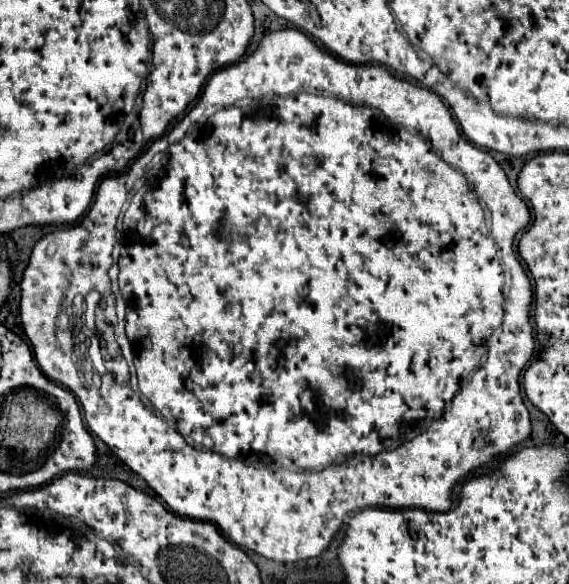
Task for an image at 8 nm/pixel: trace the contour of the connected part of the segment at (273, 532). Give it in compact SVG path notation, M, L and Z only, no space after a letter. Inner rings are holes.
M282 29L264 35L258 49L250 57L218 69L206 83L204 93L192 111L178 121L170 133L152 141L152 145L140 157L128 167L128 171L112 175L100 183L94 205L82 217L82 223L60 227L44 235L34 245L30 263L24 269L20 283L20 317L22 329L32 341L34 357L42 373L52 381L66 385L66 389L78 397L88 429L98 435L128 467L142 475L142 479L172 507L174 513L190 519L210 521L226 537L230 537L232 543L262 557L282 563L302 561L318 557L330 545L344 517L354 509L376 505L390 509L418 507L424 511L448 511L452 505L450 493L458 479L466 479L476 469L488 465L496 455L508 453L514 445L530 437L530 419L520 397L519 379L520 371L526 367L535 349L536 336L530 319L533 292L528 275L514 251L516 233L528 227L530 211L526 203L520 201L508 183L504 169L492 159L492 155L468 141L462 143L458 127L438 95L424 87L412 85L410 81L396 79L380 65L346 63L322 49L300 29ZM244 97L256 101L248 101L246 109L234 107L234 103ZM220 109L228 109L232 117L224 117L224 129L216 129L216 125L208 129L208 117L216 117ZM456 169L466 177L460 177ZM136 179L140 179L140 189L134 191L130 207L124 213L124 227L120 231L122 255L118 261L118 281L128 303L126 335L130 345L136 349L134 365L136 373L140 375L140 391L150 399L154 409L146 409L138 395L130 389L130 371L126 365L112 369L112 375L102 377L100 389L94 385L88 387L72 359L72 327L58 327L58 319L66 319L62 305L70 285L78 291L96 289L104 297L112 297L108 271L114 263L112 249L116 245L116 223ZM464 301L468 301L472 309L468 309ZM142 459L146 465L140 469Z

